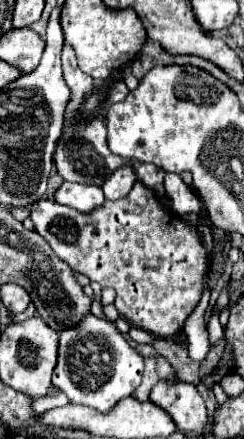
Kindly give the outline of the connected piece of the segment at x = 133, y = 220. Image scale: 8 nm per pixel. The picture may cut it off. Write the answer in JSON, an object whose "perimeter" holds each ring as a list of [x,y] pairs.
{"perimeter":[[[141,181],[133,185],[127,197],[105,201],[103,207],[97,207],[91,213],[79,213],[71,207],[59,205],[57,201],[39,199],[31,205],[31,219],[37,227],[37,233],[51,245],[59,259],[73,267],[73,271],[87,275],[101,287],[113,287],[117,291],[117,311],[131,325],[141,327],[157,337],[173,337],[183,329],[185,319],[197,307],[209,269],[209,255],[201,235],[193,225],[183,221],[181,215],[165,209],[155,191]]]}

